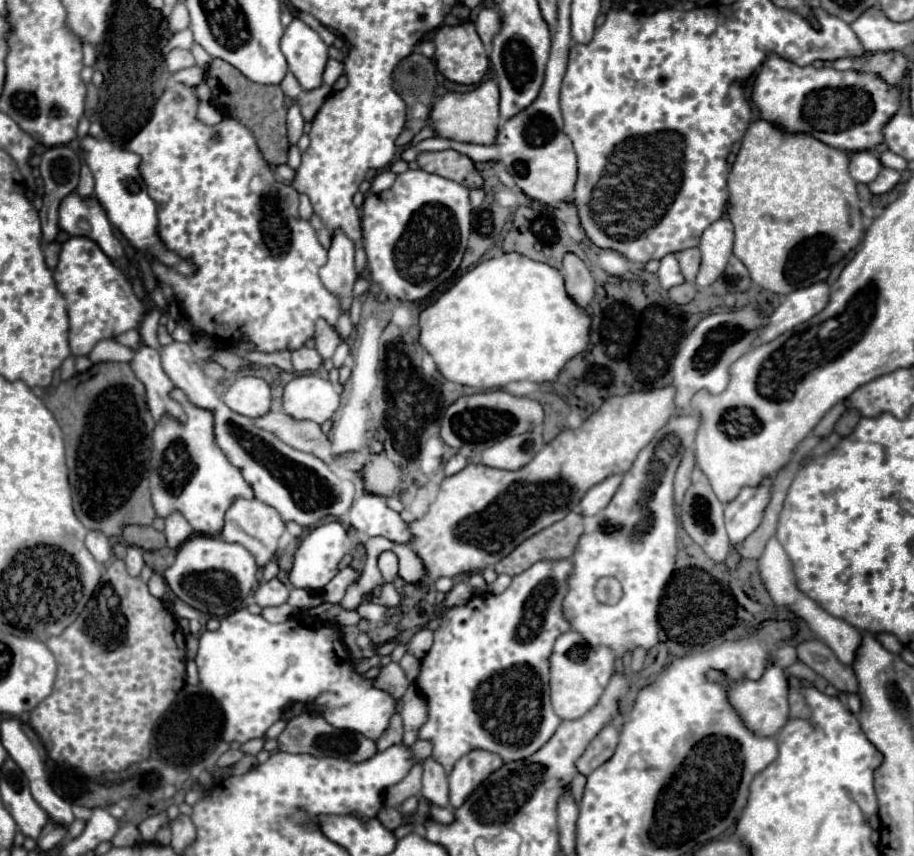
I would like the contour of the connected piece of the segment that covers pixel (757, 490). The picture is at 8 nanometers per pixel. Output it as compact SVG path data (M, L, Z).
M771 481L761 487L745 487L725 509L725 527L729 541L735 545L749 537L761 523L763 511L771 497Z

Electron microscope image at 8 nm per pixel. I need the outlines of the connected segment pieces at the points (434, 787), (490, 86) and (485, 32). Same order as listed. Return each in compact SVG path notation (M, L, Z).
M427 757L423 761L423 789L421 789L421 795L435 805L447 805L449 803L447 771L433 757Z
M489 79L483 81L477 89L469 93L447 93L439 97L431 111L431 123L439 137L465 141L465 143L481 143L495 145L497 127L499 127L499 85Z
M481 9L477 19L475 19L475 25L477 25L477 33L487 49L487 53L491 53L491 43L493 43L493 37L501 31L501 15L495 11L495 9Z

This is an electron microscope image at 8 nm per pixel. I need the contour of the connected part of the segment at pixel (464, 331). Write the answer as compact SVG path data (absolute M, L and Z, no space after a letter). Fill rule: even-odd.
M505 253L501 257L495 257L495 259L487 259L479 265L475 265L473 269L469 269L467 273L463 273L459 277L459 281L449 289L445 291L431 307L423 309L419 313L419 327L421 327L421 335L419 335L419 343L427 349L427 353L433 357L435 365L437 365L437 371L453 381L453 383L459 383L459 385L467 385L467 387L473 387L473 389L497 389L497 387L503 387L511 381L535 381L535 383L543 383L543 381L553 381L557 377L557 373L563 369L563 365L575 357L577 353L585 351L587 349L587 343L589 343L589 327L591 327L591 319L577 309L577 305L573 305L573 301L569 301L567 293L565 293L565 287L563 287L563 277L559 271L555 271L553 267L545 265L545 263L537 263L537 261L531 261L527 259L525 255L519 255L519 253Z

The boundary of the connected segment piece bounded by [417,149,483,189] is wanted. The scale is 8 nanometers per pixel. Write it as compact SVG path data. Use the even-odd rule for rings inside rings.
M437 151L437 153L421 153L417 157L417 163L421 169L429 173L437 173L441 177L449 177L457 183L463 183L465 187L481 187L483 179L473 169L473 161L457 151Z

